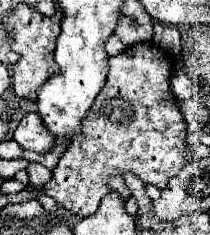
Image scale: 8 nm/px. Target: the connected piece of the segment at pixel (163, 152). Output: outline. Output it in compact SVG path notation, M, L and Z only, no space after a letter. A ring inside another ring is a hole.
M136 43L108 61L110 71L106 85L84 119L78 149L64 151L52 179L42 189L78 217L88 217L98 211L102 197L110 193L106 185L110 175L132 171L142 183L164 189L168 179L190 161L190 147L184 143L184 115L178 109L176 97L170 93L170 77L174 73L170 55L154 43ZM164 157L168 157L168 165L174 167L164 167Z

